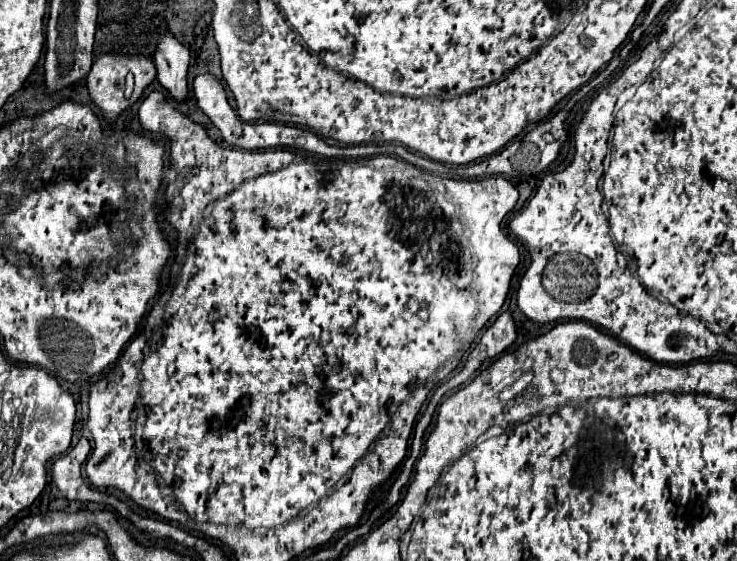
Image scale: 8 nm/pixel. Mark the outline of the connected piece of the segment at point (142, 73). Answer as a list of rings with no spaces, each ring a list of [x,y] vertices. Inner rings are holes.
[[[102,54],[96,58],[90,74],[86,76],[86,86],[88,86],[88,94],[90,94],[90,100],[102,110],[104,114],[104,120],[108,124],[114,124],[118,120],[118,116],[128,110],[136,100],[140,100],[140,96],[144,94],[144,90],[154,82],[156,78],[156,66],[144,58],[144,56],[118,56],[118,54]],[[132,72],[134,74],[134,80],[136,80],[136,86],[134,86],[134,94],[130,100],[124,98],[124,92],[122,92],[122,84],[124,84],[124,78],[126,74]]]

